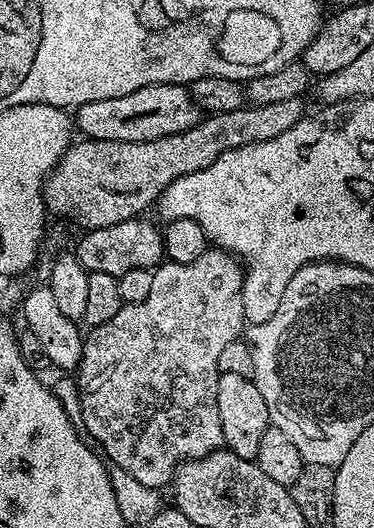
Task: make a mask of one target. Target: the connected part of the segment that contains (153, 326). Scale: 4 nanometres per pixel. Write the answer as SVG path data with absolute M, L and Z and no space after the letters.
M210 248L199 256L199 260L191 260L191 264L175 264L168 260L162 261L160 265L152 271L147 288L147 296L142 302L127 302L115 312L115 317L107 324L99 324L92 327L84 335L81 347L81 363L77 365L75 371L75 381L78 390L78 400L80 402L79 422L84 433L99 447L100 453L112 465L118 466L124 472L129 472L131 476L139 480L140 484L145 484L147 488L160 491L172 483L173 475L178 466L190 458L202 458L211 452L222 449L225 446L223 436L223 424L219 424L219 404L217 403L217 389L219 388L219 356L223 353L223 348L227 344L238 341L246 329L247 323L245 313L241 307L241 283L243 281L243 267L225 250Z

